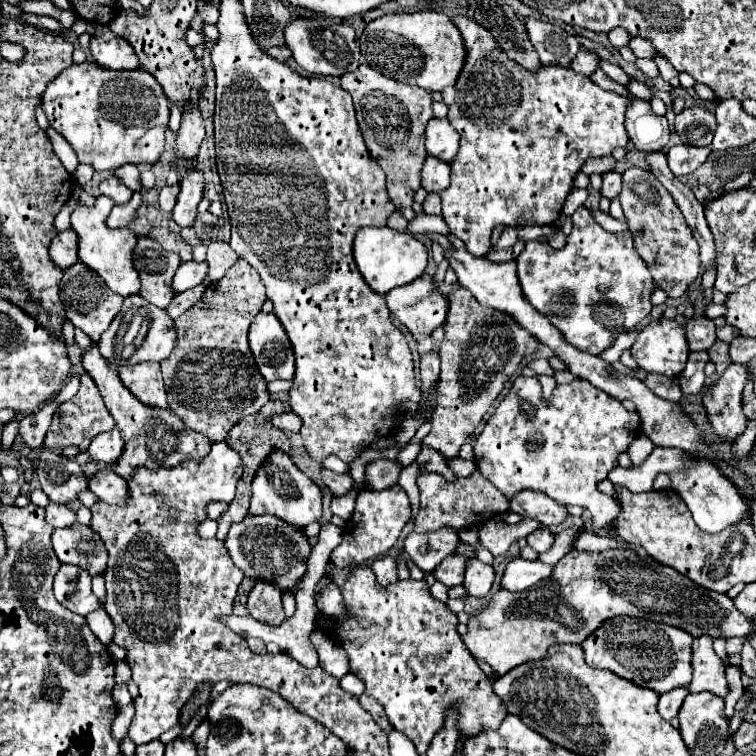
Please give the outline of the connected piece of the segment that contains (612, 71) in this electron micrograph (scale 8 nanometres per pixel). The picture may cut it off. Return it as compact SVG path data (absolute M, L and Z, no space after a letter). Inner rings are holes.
M601 59L600 68L609 76L611 79L617 81L623 86L627 86L629 82L628 75L618 66L613 65L607 61Z

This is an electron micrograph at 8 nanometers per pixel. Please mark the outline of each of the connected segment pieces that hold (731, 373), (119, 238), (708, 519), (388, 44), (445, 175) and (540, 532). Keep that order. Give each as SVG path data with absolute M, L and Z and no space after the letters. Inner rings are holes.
M731 363L721 379L705 389L703 405L707 409L707 417L713 431L725 441L735 441L747 427L747 419L741 411L741 391L747 377L749 371L745 365Z
M101 195L101 197L97 197L95 207L87 207L87 205L77 207L71 214L70 226L79 237L79 243L77 243L79 261L85 263L95 273L99 273L113 293L119 293L119 295L127 297L127 295L139 293L139 275L133 267L133 255L131 255L133 247L137 243L137 237L129 229L109 229L109 227L105 227L105 219L107 219L109 209L113 205L115 205L113 201L109 201L105 195Z
M655 447L653 453L649 455L649 459L639 465L639 467L623 468L615 467L611 469L611 473L607 475L611 483L615 485L625 485L629 491L639 493L639 491L649 491L653 487L653 481L659 473L667 473L671 477L671 487L683 497L683 501L687 503L697 527L705 533L719 533L739 521L751 519L751 507L745 495L739 493L739 489L709 461L703 459L691 459L685 451L681 449L663 449L663 447Z
M435 11L407 13L407 15L383 15L371 21L359 37L363 63L381 71L385 77L417 85L427 91L443 91L455 85L459 69L467 59L463 37L455 23Z
M427 157L425 161L425 167L423 167L423 189L427 193L441 193L447 189L447 185L451 183L449 181L449 163L445 161L439 161L435 157Z
M541 527L527 535L527 545L533 547L537 553L545 553L553 545L553 533L547 527Z

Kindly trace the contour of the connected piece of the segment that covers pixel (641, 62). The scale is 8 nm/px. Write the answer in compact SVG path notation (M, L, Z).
M635 59L635 67L639 69L639 71L643 71L647 77L657 77L659 75L659 71L657 71L657 65L651 61L651 59Z

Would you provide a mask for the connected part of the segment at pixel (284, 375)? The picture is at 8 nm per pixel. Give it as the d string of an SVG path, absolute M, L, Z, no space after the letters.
M259 313L249 327L249 347L265 381L293 379L295 355L275 313Z

